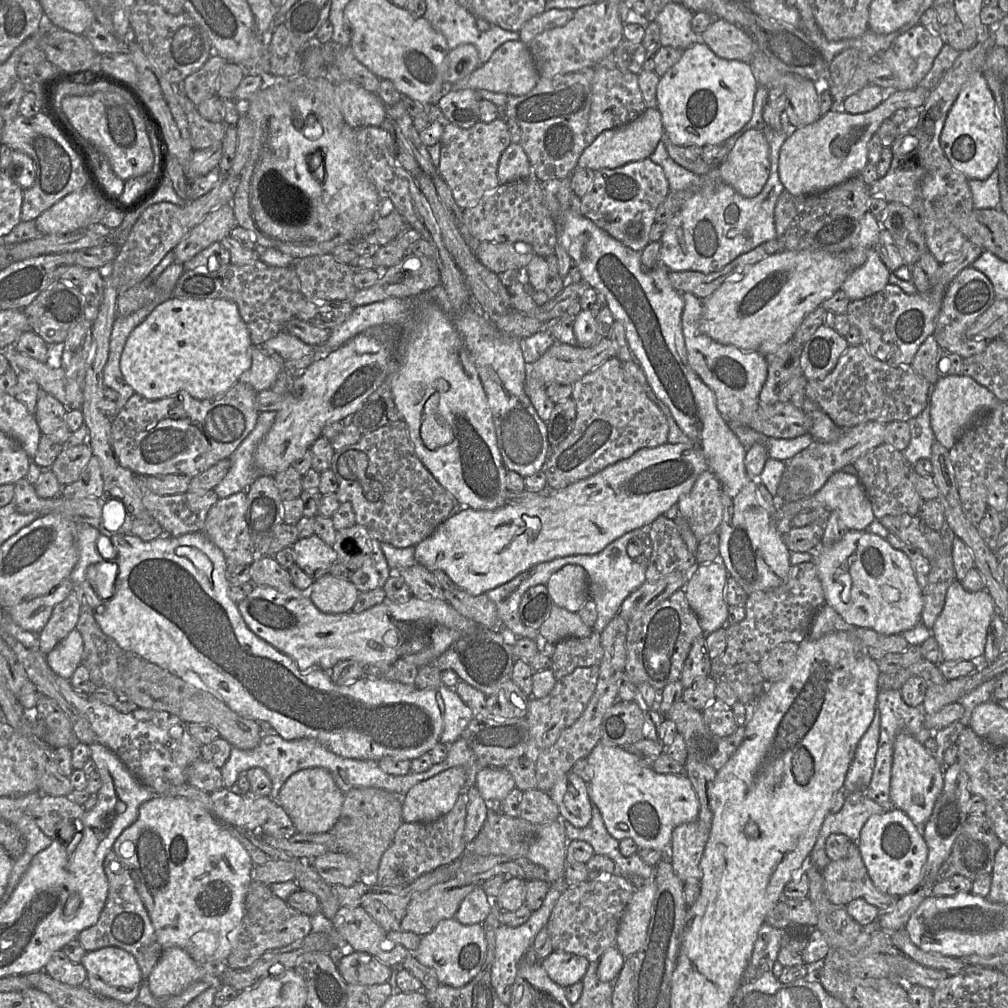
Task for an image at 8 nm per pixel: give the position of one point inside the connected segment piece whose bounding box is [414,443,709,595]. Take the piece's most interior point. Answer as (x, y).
(479, 550)

